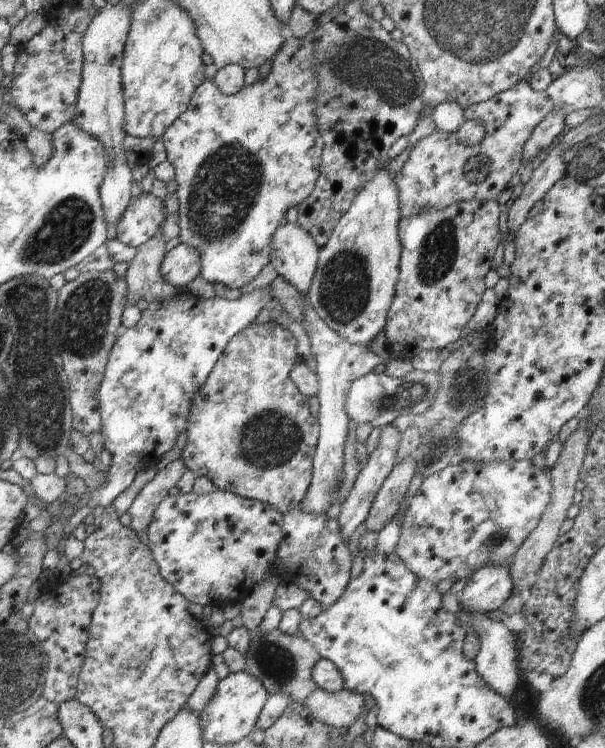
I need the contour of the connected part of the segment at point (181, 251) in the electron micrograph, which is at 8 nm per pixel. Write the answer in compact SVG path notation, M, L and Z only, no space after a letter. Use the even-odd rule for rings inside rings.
M182 242L166 254L160 265L164 280L173 287L187 286L199 276L200 269L198 251Z

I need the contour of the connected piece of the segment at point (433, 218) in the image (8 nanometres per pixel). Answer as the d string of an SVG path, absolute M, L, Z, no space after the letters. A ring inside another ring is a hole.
M464 201L457 202L449 207L443 209L428 209L424 212L417 213L416 215L410 215L405 219L399 221L398 225L398 238L402 245L401 259L399 262L399 279L395 286L395 297L392 301L390 310L388 311L388 320L386 321L385 336L387 338L386 345L390 352L391 357L396 359L404 359L410 361L416 354L420 354L421 350L442 350L449 344L456 342L461 338L462 330L472 316L474 316L476 307L481 301L484 291L487 289L484 284L484 277L488 274L488 271L495 268L494 264L494 252L496 247L500 244L501 234L498 227L500 222L500 214L505 211L505 208L498 203L498 201Z

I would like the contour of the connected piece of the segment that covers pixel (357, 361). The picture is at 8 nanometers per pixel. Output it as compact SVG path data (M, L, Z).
M304 298L305 324L307 335L311 341L311 354L316 358L316 374L319 382L318 400L320 400L320 410L318 412L319 439L317 440L316 452L313 458L313 475L310 486L305 497L299 506L305 513L315 515L326 514L333 494L339 486L343 476L344 466L344 444L348 434L348 424L350 418L345 409L345 400L349 393L351 384L357 378L365 374L372 373L372 369L380 363L384 363L368 347L364 345L353 345L344 337L341 337L335 330L332 330L312 308L306 298Z

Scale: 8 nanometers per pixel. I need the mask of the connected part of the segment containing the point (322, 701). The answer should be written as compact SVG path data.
M318 688L310 695L301 705L306 705L311 712L311 715L323 723L329 724L336 729L347 730L349 726L352 726L356 722L356 718L364 712L366 708L366 702L364 697L359 692L344 689L339 693L329 693L325 690Z

